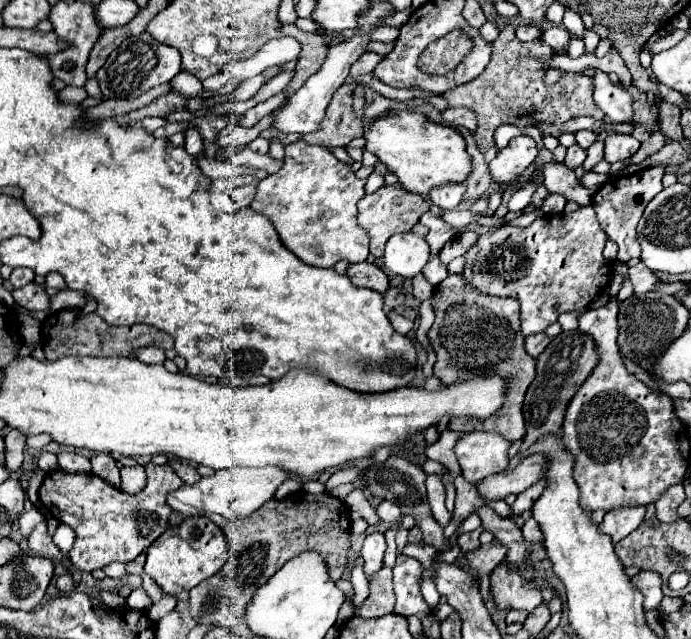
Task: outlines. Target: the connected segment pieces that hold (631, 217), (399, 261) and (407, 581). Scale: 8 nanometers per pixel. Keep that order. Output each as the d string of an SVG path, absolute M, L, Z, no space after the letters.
M660 164L660 166L644 168L644 170L640 170L640 172L632 174L632 176L624 176L624 178L610 176L606 180L606 184L602 184L598 188L598 192L592 196L592 206L596 210L598 222L602 224L602 230L608 234L608 238L618 244L618 248L620 248L618 250L618 260L622 260L622 262L628 262L628 260L640 256L640 244L638 244L638 238L636 238L636 226L638 226L638 220L644 214L646 204L664 188L662 186L664 168L666 168L666 164Z
M402 232L394 234L388 240L384 252L384 266L398 276L414 278L422 274L422 268L426 266L428 258L430 258L430 246L426 238L414 232Z
M398 554L394 564L394 594L396 594L396 606L394 612L400 616L416 616L426 618L432 614L432 608L424 602L420 594L420 576L422 566L418 560L410 556Z

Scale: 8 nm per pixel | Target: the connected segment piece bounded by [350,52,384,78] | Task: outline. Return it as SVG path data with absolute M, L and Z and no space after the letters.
M364 52L364 54L352 64L352 68L350 68L350 76L356 78L356 76L362 76L362 74L370 74L382 58L384 58L384 56L380 56L380 54Z

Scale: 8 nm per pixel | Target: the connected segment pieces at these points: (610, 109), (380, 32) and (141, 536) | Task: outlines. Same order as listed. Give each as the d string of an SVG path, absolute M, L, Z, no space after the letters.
M596 70L592 76L594 82L594 102L608 116L610 122L630 122L632 118L632 96L628 90L616 86L606 72Z
M384 26L384 28L378 28L378 30L372 34L372 38L374 38L374 40L382 40L382 42L392 42L392 40L398 38L398 35L398 29Z
M150 462L144 468L148 474L148 484L134 496L110 486L92 472L70 474L64 470L52 470L46 474L40 486L40 502L54 518L68 524L76 532L74 546L68 552L74 568L92 572L110 562L130 562L166 532L170 516L170 508L166 508L166 494L180 488L184 482L170 464L154 466Z

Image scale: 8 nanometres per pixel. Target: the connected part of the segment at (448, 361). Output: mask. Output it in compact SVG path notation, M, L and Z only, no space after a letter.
M448 274L444 282L434 288L432 308L436 320L428 332L430 344L438 356L434 364L434 374L442 384L452 384L454 380L466 380L474 376L466 374L502 374L512 376L510 392L506 404L488 420L458 420L452 418L448 428L454 432L498 432L508 442L516 442L524 436L522 402L524 394L534 380L534 358L524 350L524 336L520 332L520 302L516 298L496 298L480 294L464 280L462 274Z

